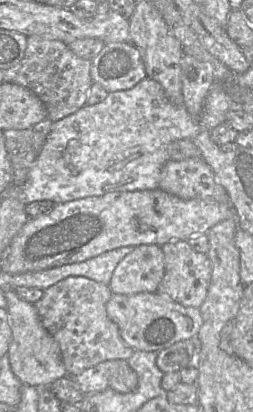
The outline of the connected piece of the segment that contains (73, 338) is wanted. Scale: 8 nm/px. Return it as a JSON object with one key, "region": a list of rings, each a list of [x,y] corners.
{"region":[[[69,276],[64,278],[63,280],[55,283],[54,285],[48,287],[44,290],[42,297],[34,303],[34,306],[38,312],[38,315],[40,317],[40,320],[44,326],[44,328],[49,332],[49,334],[58,342],[62,360],[64,363],[64,366],[67,370],[67,375],[69,376],[76,376],[82,373],[84,370],[93,367],[101,362],[108,361],[108,360],[128,360],[133,352],[134,349],[132,349],[130,346],[128,346],[122,339],[120,335],[120,331],[118,326],[109,318],[107,311],[106,311],[106,304],[110,300],[112,296],[112,291],[110,290],[109,286],[104,285],[102,283],[96,282],[94,280],[91,280],[87,277],[83,276]]]}

